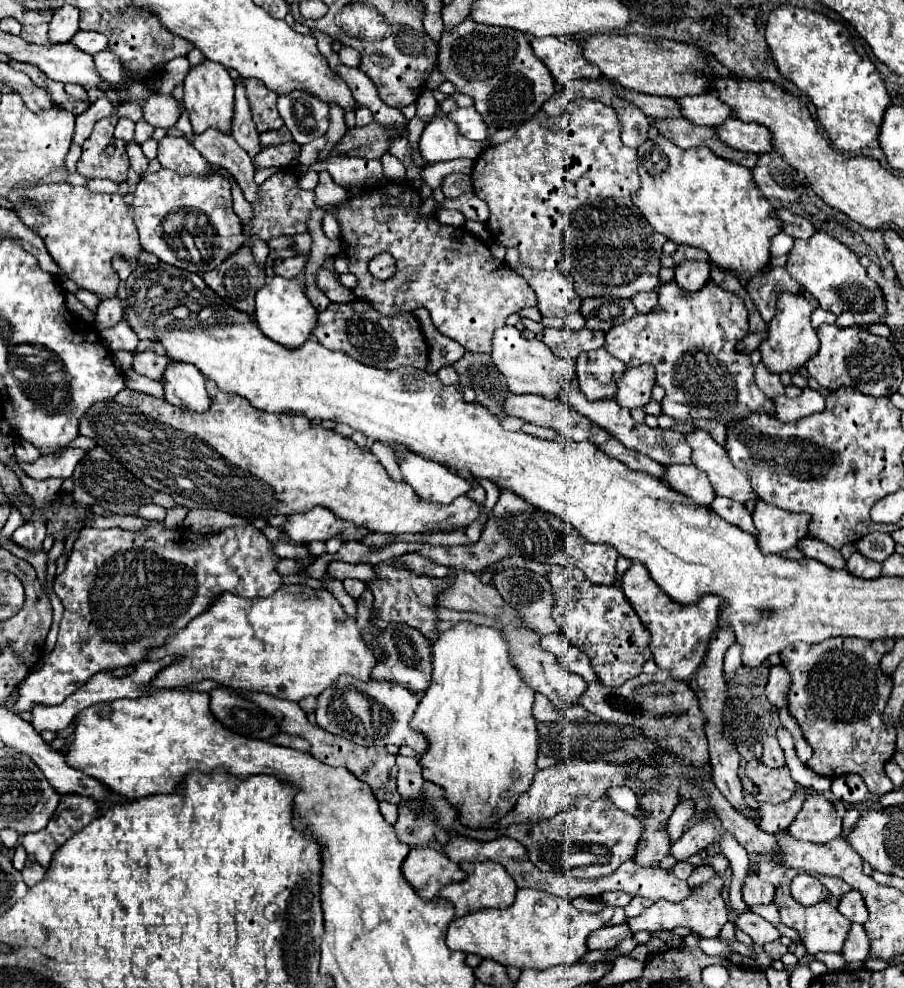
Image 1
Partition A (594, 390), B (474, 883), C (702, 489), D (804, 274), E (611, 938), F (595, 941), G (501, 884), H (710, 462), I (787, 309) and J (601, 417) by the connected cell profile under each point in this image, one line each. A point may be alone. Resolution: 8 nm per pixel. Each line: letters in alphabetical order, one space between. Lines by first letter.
A
B G
C
D
E F
H
I
J

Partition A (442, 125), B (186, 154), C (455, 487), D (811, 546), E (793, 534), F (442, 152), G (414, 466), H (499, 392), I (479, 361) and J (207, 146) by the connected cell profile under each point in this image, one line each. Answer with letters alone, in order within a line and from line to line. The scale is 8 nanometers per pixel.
A F
B
C G
D
E
H I
J

